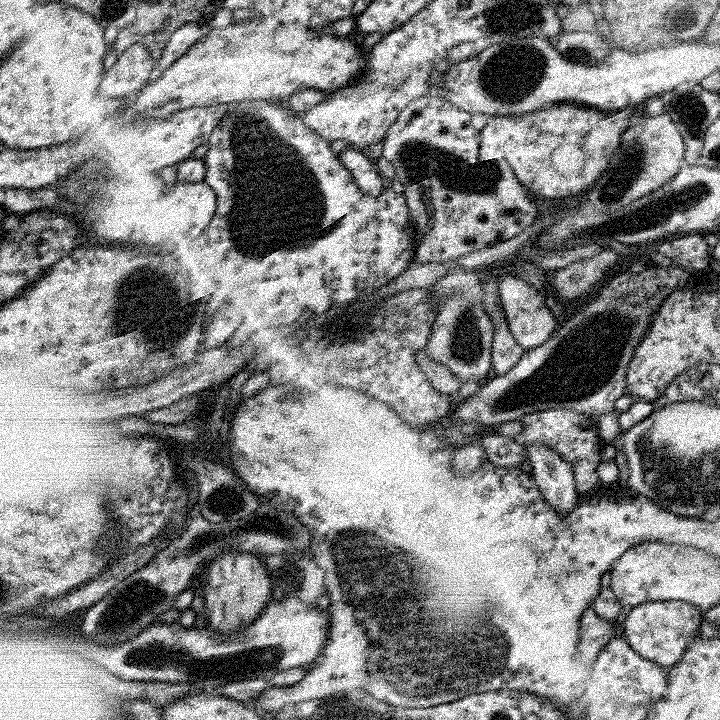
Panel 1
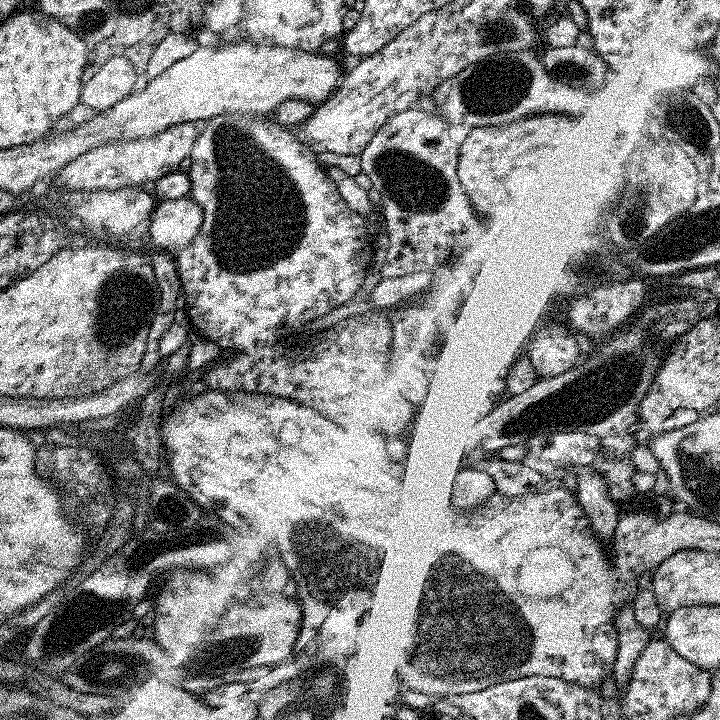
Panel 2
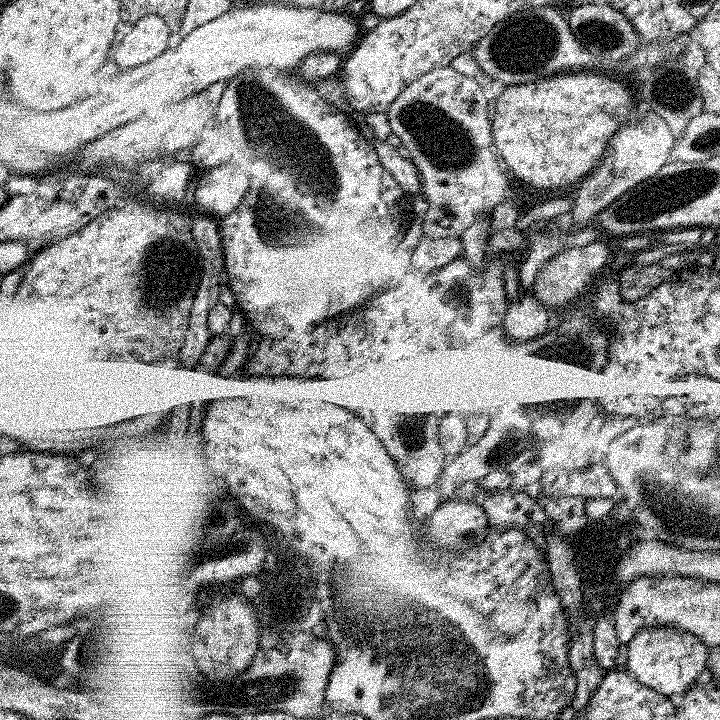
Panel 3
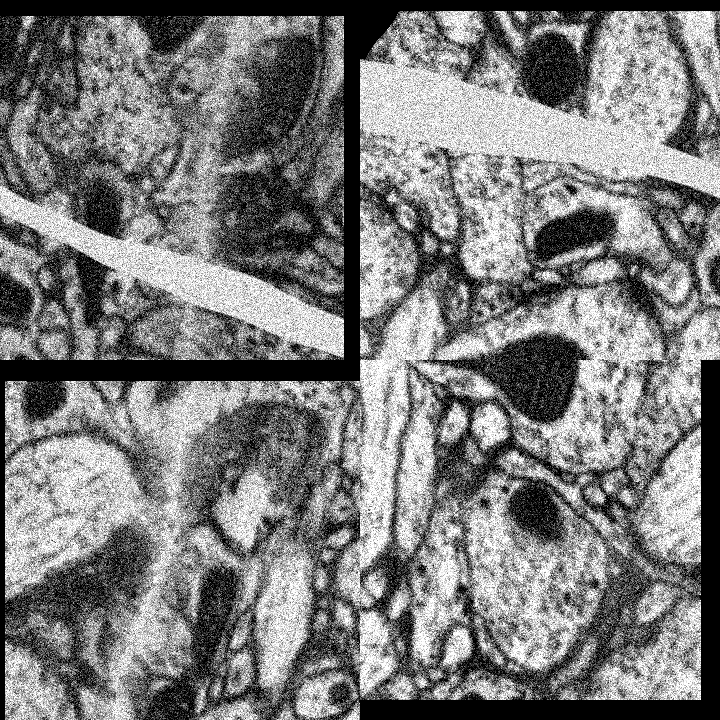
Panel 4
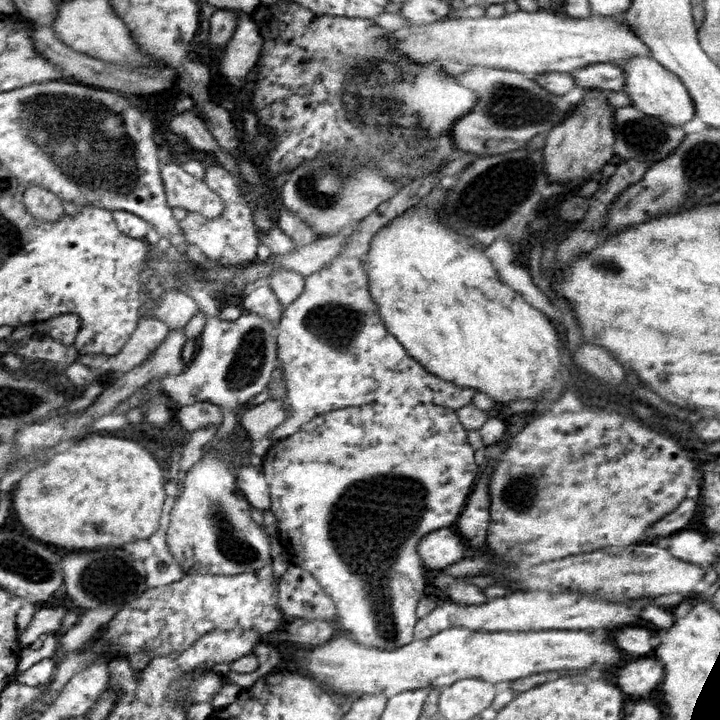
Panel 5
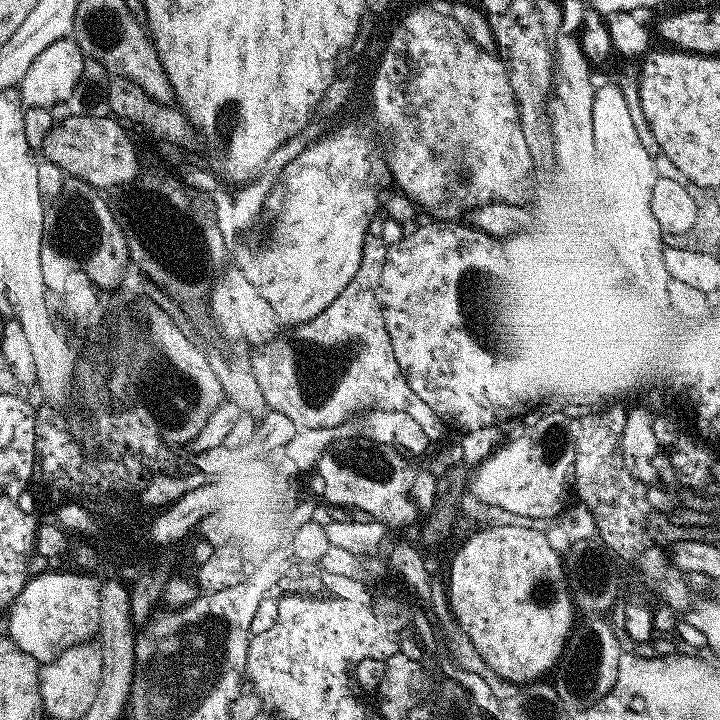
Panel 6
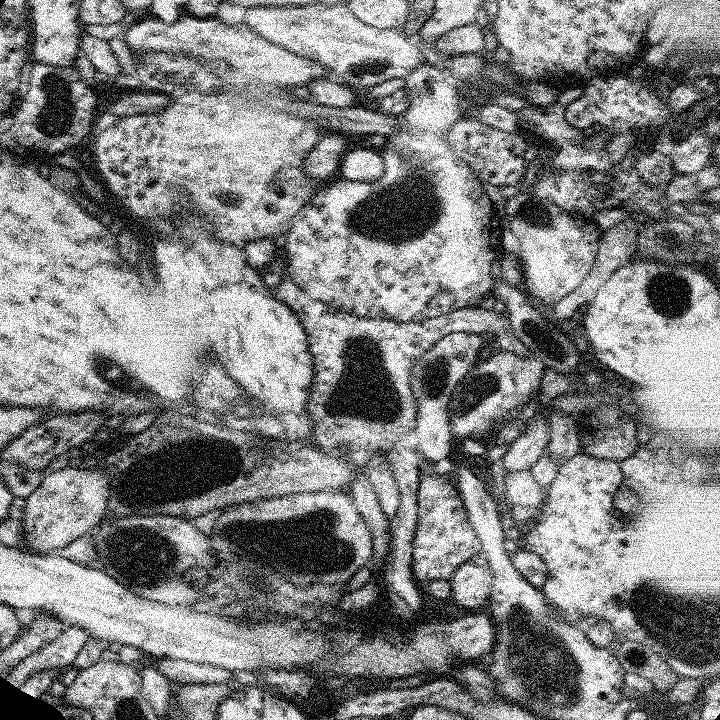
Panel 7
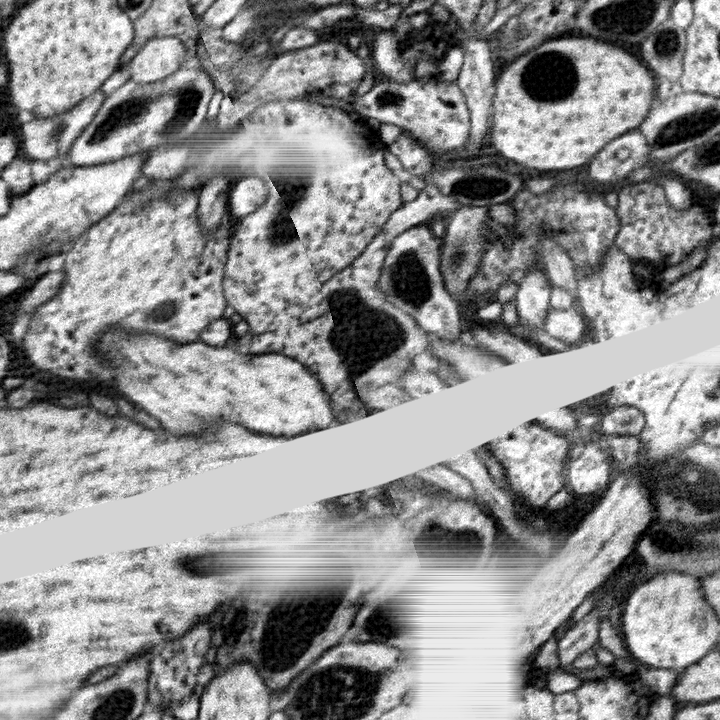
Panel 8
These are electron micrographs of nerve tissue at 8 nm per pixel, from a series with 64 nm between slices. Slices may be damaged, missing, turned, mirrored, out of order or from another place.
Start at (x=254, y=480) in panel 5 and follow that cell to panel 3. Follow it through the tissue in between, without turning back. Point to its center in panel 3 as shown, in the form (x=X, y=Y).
(x=407, y=172)

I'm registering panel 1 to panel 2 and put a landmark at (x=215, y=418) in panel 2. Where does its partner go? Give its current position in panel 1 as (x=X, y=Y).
(x=272, y=409)

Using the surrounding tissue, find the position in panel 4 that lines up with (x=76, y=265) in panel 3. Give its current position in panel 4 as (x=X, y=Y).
(x=497, y=587)

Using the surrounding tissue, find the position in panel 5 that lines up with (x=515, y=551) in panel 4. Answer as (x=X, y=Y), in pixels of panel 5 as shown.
(x=573, y=504)

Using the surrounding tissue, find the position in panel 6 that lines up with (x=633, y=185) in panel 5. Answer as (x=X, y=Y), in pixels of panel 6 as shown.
(x=142, y=95)

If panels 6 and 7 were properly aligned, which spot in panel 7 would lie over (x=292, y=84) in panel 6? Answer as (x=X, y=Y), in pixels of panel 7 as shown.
(x=100, y=291)

